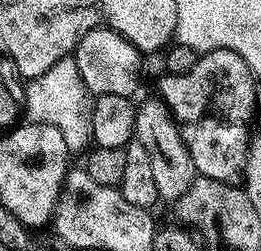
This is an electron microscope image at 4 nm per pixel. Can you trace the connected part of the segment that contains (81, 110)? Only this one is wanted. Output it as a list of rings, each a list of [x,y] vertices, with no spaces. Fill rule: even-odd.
[[[71,56],[61,58],[44,76],[29,79],[25,83],[26,100],[24,114],[29,121],[48,124],[52,128],[60,128],[72,154],[83,153],[92,142],[92,96],[80,76],[80,68],[76,68],[76,60]]]

